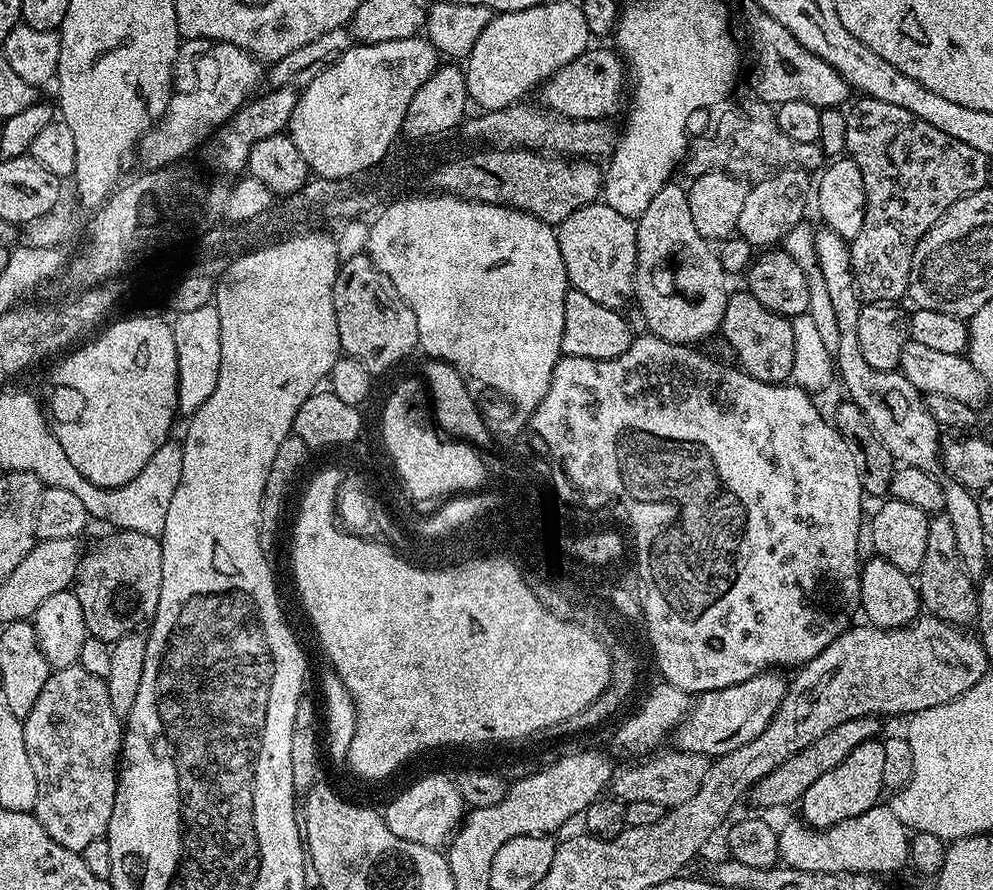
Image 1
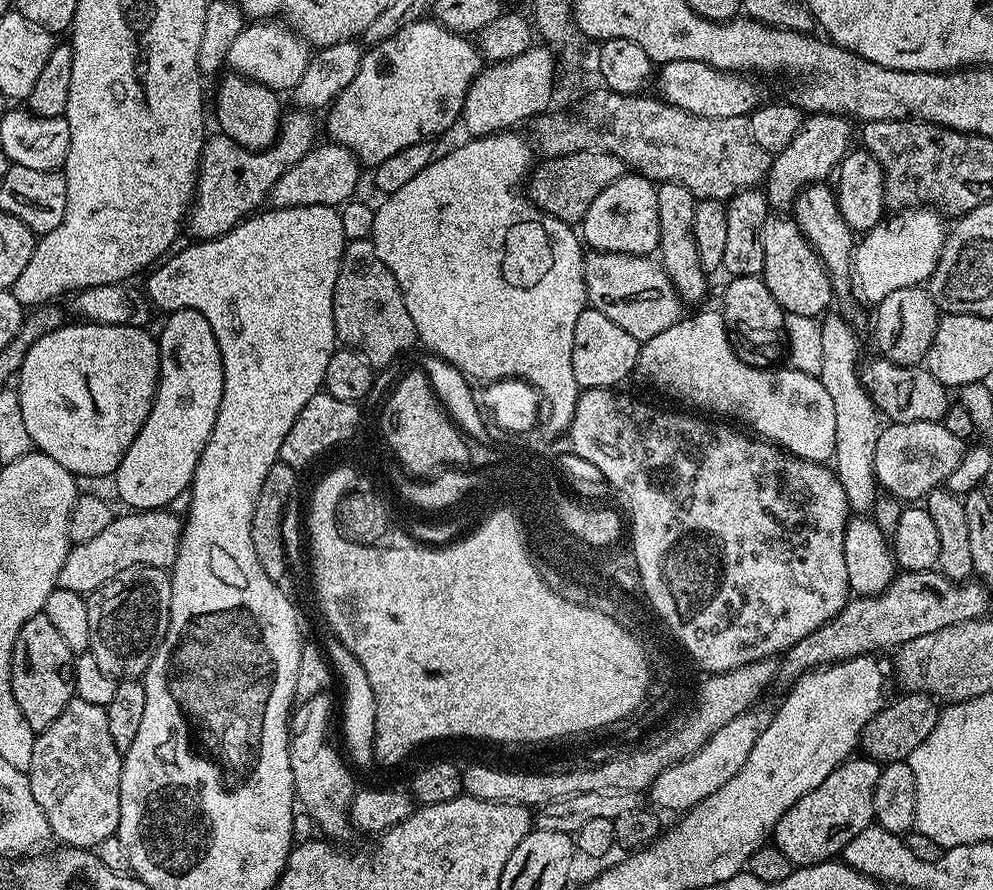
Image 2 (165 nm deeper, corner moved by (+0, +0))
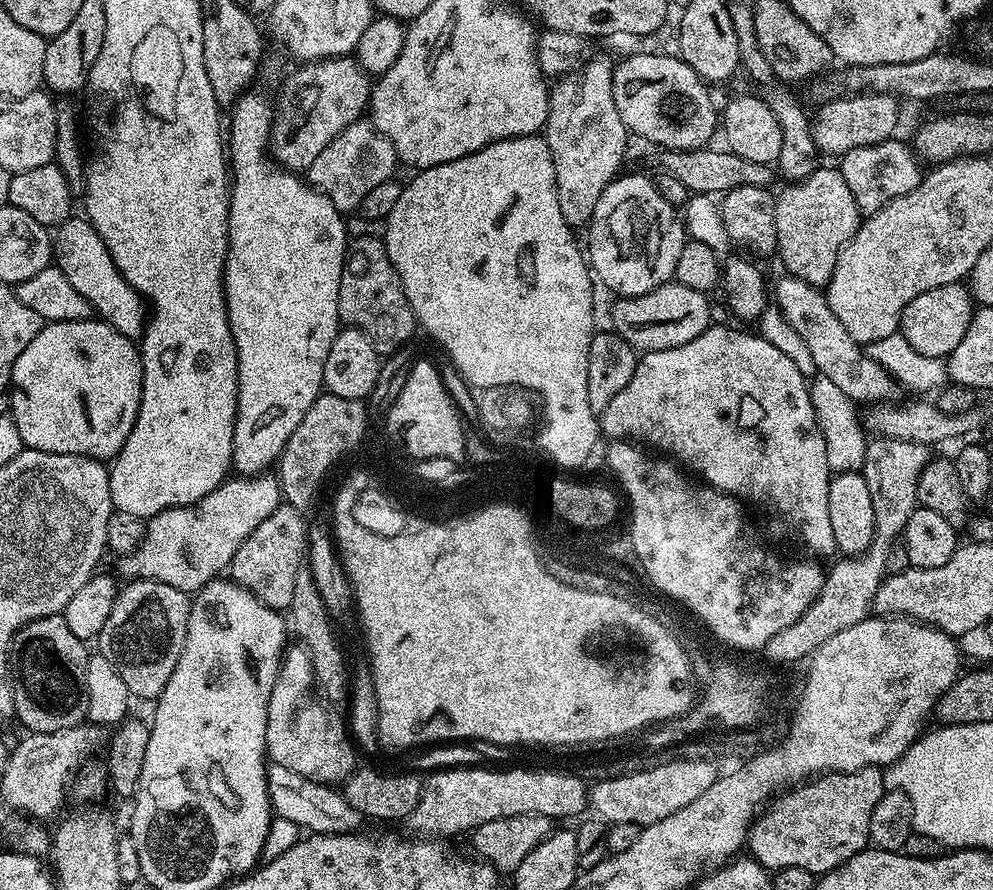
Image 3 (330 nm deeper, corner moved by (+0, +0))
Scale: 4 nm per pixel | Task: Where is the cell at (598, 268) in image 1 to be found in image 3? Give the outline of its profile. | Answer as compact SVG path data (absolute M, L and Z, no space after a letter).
M669 282L650 290L650 294L617 299L612 308L611 327L637 353L670 350L698 338L698 334L710 327L708 300L709 297L703 292Z

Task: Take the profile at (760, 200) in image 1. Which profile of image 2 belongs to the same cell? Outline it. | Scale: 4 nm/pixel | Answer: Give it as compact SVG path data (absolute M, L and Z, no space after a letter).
M829 112L809 115L800 132L794 134L794 142L790 142L786 150L772 156L772 166L768 169L766 177L769 205L776 210L791 209L797 194L807 184L827 181L834 170L839 169L841 162L853 147L852 127L854 127L853 121L847 116L832 116Z

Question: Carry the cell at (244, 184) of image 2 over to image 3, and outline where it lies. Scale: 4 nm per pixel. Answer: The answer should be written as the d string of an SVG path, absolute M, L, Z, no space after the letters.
M332 56L328 60L313 60L299 65L293 76L288 76L284 80L284 86L276 97L276 107L274 110L274 121L272 131L272 156L276 162L287 168L289 172L297 174L307 173L308 167L338 138L346 126L350 126L356 120L365 115L369 100L372 99L373 81L370 79L364 68L351 56Z

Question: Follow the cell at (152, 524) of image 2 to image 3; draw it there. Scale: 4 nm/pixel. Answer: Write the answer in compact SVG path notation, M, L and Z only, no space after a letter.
M257 474L255 476L237 475L233 478L225 479L224 483L218 485L213 492L206 494L193 504L187 504L181 508L167 508L151 517L147 521L144 530L144 540L133 552L121 555L120 572L128 580L157 580L166 582L166 586L174 586L174 590L195 594L200 589L206 587L211 580L217 579L220 572L229 567L242 542L258 530L261 522L266 522L270 514L282 503L280 494L280 481L272 474Z

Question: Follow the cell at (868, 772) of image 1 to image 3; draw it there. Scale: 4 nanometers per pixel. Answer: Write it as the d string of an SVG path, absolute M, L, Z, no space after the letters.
M879 767L863 768L857 772L825 772L801 783L795 790L781 791L752 821L748 829L747 851L752 851L749 852L751 859L769 870L786 866L802 866L802 870L817 874L834 870L869 847L870 814L885 791L884 774Z

